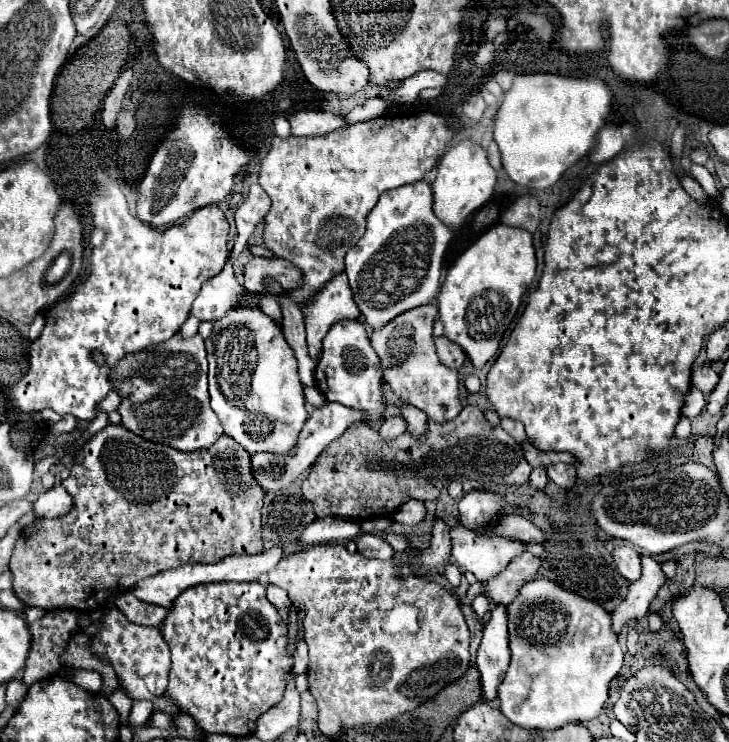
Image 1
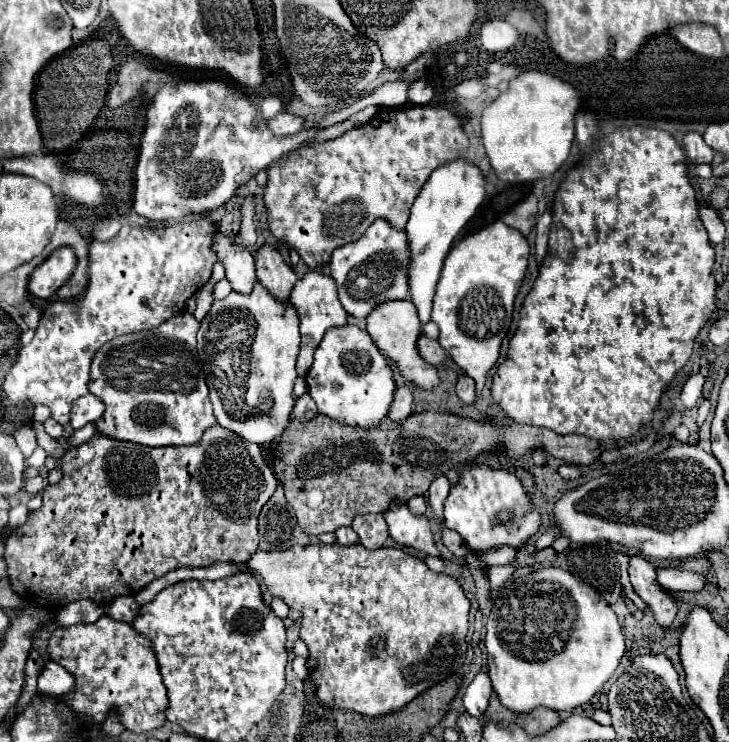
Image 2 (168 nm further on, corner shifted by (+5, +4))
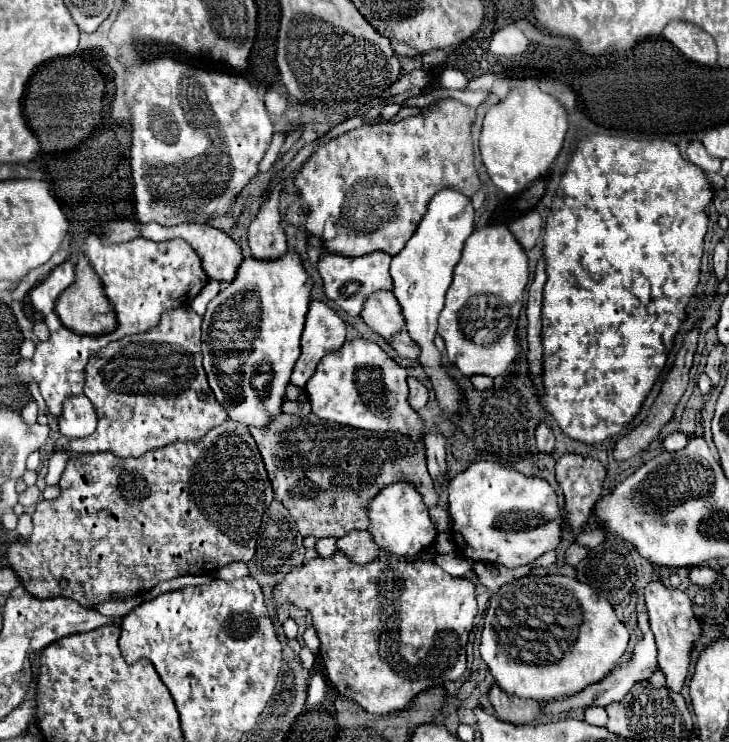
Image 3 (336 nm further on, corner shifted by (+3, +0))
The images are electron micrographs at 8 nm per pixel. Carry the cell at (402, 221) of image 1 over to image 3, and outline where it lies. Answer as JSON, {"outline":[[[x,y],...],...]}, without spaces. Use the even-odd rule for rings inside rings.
{"outline":[[[323,252],[317,268],[323,278],[323,292],[329,300],[333,300],[341,310],[345,310],[349,316],[359,316],[363,308],[363,300],[373,290],[391,290],[391,276],[389,276],[389,264],[391,256],[385,252],[373,252],[367,256],[341,256],[333,252]]]}

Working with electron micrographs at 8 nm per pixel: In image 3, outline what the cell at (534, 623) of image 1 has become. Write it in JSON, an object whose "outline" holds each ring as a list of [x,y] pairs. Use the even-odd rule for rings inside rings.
{"outline":[[[529,574],[501,586],[491,596],[481,656],[505,692],[547,702],[599,682],[619,664],[627,644],[627,628],[591,586],[565,576]]]}

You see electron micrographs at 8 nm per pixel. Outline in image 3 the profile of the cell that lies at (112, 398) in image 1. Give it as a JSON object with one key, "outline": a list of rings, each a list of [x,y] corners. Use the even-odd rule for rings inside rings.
{"outline":[[[69,396],[64,401],[61,416],[58,418],[60,432],[65,436],[83,438],[95,432],[97,416],[91,400],[87,396]]]}

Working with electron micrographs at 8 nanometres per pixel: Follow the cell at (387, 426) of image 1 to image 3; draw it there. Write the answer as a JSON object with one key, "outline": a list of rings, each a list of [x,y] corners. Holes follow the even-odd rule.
{"outline":[[[409,378],[409,390],[409,404],[415,410],[421,410],[429,400],[429,390],[417,378]]]}

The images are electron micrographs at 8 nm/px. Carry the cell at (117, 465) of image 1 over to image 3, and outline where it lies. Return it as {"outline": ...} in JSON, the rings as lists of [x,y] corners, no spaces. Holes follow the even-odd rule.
{"outline":[[[227,420],[221,426],[209,430],[201,440],[197,442],[171,442],[163,448],[145,452],[139,458],[127,458],[127,460],[119,460],[117,456],[111,456],[109,452],[99,452],[99,456],[71,456],[67,460],[67,466],[63,470],[61,476],[61,494],[55,500],[41,500],[33,512],[33,536],[27,540],[19,540],[9,548],[9,564],[11,568],[19,574],[23,588],[33,594],[35,598],[55,598],[55,596],[63,596],[63,598],[73,598],[75,602],[79,602],[85,608],[93,608],[99,602],[107,602],[111,598],[123,598],[123,596],[141,596],[143,592],[151,590],[153,586],[157,586],[159,582],[165,582],[169,578],[177,578],[177,576],[185,576],[185,574],[211,574],[217,568],[231,564],[231,562],[249,562],[255,554],[255,542],[257,542],[257,530],[261,524],[261,514],[265,512],[265,508],[271,504],[273,500],[273,488],[271,482],[267,478],[265,472],[265,464],[259,456],[257,444],[253,440],[253,436],[249,434],[249,428],[245,424]],[[195,500],[201,500],[201,508],[195,504]],[[65,578],[69,582],[67,588],[59,586],[59,580]]]}

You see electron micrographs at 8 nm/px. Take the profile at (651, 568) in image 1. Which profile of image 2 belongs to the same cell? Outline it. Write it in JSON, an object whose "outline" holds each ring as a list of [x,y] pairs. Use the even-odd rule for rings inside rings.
{"outline":[[[657,568],[657,582],[665,590],[687,590],[687,592],[695,592],[705,586],[703,576],[675,568]]]}

